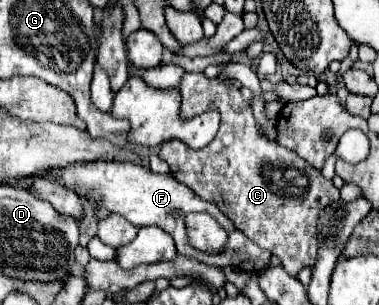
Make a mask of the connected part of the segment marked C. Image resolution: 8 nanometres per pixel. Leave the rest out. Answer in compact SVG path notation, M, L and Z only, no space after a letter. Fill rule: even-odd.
M184 73L180 79L180 93L182 93L182 117L190 119L198 113L216 109L222 115L222 123L216 137L202 149L192 149L182 141L170 141L160 145L158 153L170 165L170 173L180 183L196 191L202 199L218 205L218 209L232 221L234 229L244 233L252 243L270 249L274 257L282 261L282 267L290 275L298 275L298 271L306 265L312 267L318 255L318 239L316 239L318 213L334 199L340 199L340 191L334 187L334 183L330 179L324 179L318 169L310 167L310 163L294 155L294 151L262 137L260 133L256 133L256 129L250 129L250 125L256 125L256 121L252 117L250 103L242 99L240 89L228 87L222 79L208 79L204 73Z

